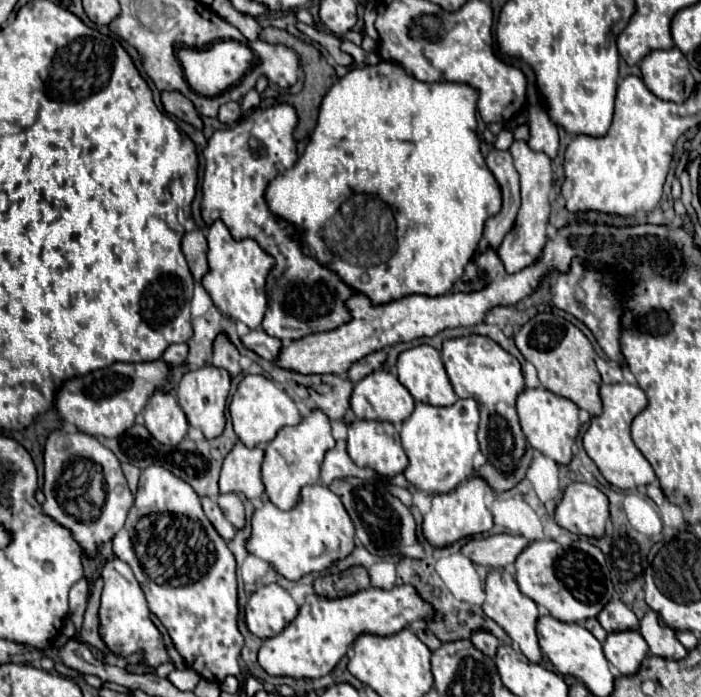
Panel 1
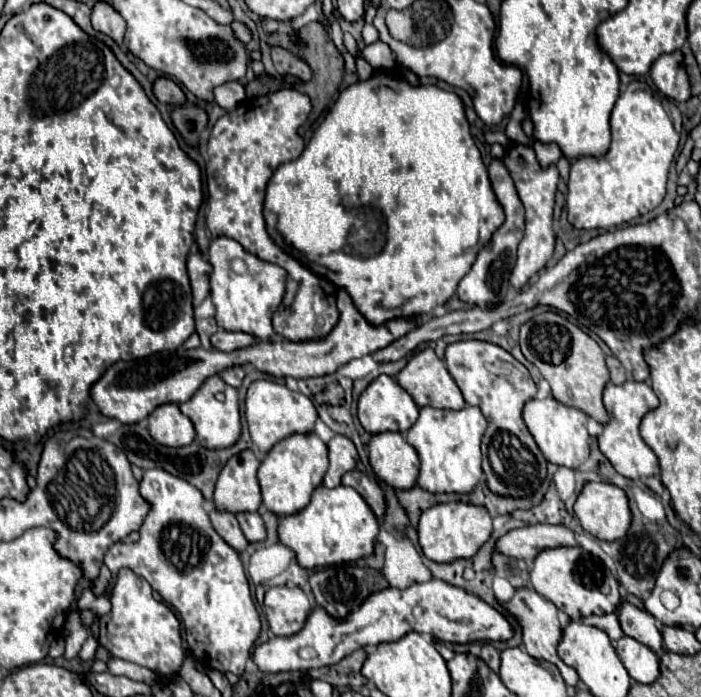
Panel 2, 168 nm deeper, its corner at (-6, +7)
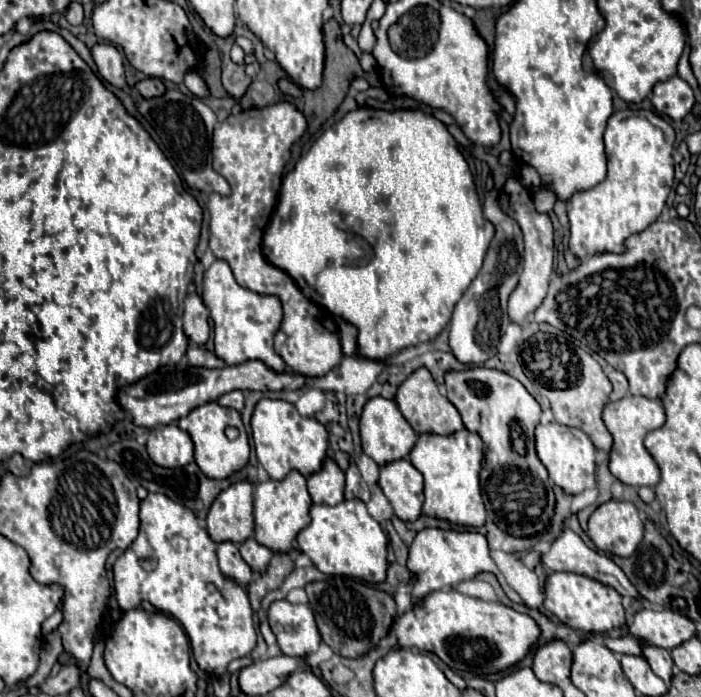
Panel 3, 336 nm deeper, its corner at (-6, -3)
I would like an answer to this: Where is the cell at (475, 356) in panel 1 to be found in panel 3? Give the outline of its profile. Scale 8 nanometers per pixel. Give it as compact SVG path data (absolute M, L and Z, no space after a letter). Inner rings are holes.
M469 368L463 372L449 372L445 376L445 388L449 402L459 410L463 424L469 432L475 432L483 440L484 464L481 470L481 490L487 508L487 518L503 532L527 538L547 530L555 496L545 466L535 454L535 426L539 424L541 408L537 400L525 390L525 386L509 374L491 368ZM517 422L527 436L527 454L519 456L511 446L511 424Z

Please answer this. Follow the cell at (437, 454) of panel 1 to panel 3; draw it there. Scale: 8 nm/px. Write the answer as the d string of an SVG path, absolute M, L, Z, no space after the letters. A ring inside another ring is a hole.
M467 430L455 432L453 436L421 434L409 454L409 462L425 478L425 516L447 520L457 526L479 528L485 524L485 506L479 488L483 442L477 434L471 434Z

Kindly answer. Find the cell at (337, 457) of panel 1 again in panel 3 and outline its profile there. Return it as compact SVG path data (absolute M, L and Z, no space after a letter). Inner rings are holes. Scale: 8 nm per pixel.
M327 458L323 470L307 478L307 488L309 488L313 504L335 506L343 500L345 474L331 458Z

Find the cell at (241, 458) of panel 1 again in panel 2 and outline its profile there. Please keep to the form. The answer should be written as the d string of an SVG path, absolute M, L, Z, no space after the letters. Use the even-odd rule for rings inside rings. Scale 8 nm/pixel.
M249 448L229 458L217 480L215 506L219 510L229 510L233 514L257 512L261 506L257 468L259 468L259 460Z

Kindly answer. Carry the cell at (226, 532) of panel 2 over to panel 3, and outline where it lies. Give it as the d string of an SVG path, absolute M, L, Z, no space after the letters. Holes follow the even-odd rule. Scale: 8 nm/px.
M221 542L217 546L217 558L219 558L219 568L225 578L233 580L237 586L247 588L249 582L255 578L253 570L245 564L245 560L239 554L239 548L231 542Z

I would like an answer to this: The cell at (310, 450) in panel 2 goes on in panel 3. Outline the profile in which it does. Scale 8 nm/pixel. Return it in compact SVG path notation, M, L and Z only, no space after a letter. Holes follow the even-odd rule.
M297 470L289 472L281 482L269 480L255 486L255 540L265 544L271 552L291 552L297 534L309 524L311 496L307 492L307 480Z

